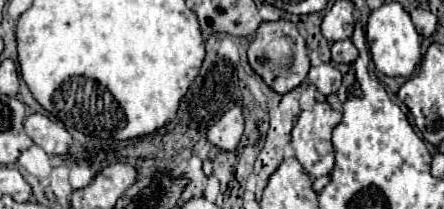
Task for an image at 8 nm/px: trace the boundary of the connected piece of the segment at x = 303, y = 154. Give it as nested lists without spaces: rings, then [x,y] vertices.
[[[324,101],[324,103],[316,103],[310,111],[300,111],[300,115],[294,123],[290,143],[292,143],[294,155],[300,161],[304,173],[310,175],[312,179],[316,179],[320,175],[328,175],[334,167],[334,153],[332,153],[330,135],[332,135],[332,129],[340,123],[340,119],[342,119],[342,113]]]

